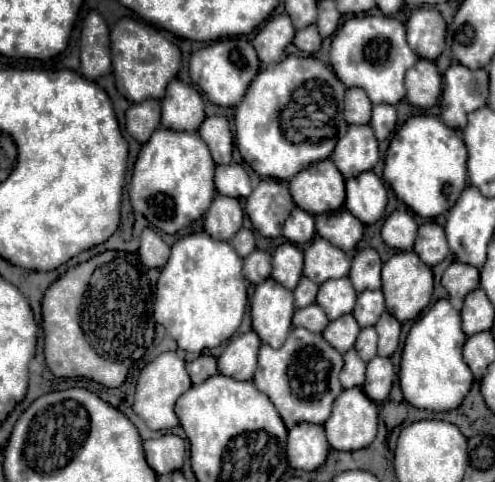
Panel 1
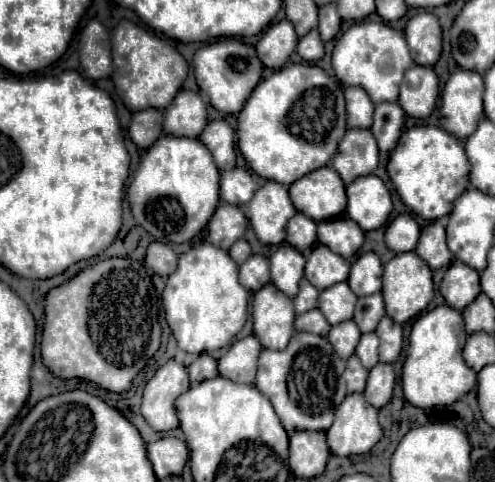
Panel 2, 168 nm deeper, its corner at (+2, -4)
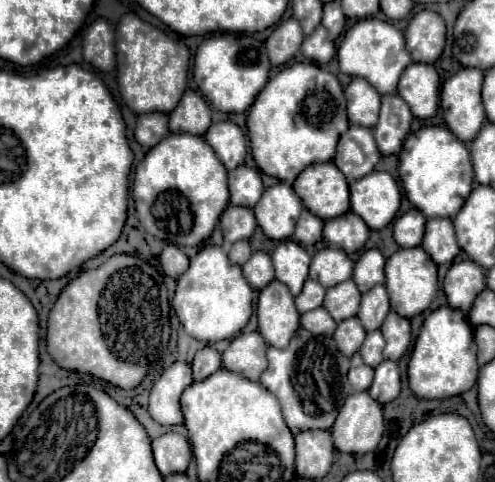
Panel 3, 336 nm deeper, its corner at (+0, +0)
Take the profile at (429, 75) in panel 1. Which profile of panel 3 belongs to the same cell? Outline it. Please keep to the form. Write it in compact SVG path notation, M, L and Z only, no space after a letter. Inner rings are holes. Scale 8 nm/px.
M409 64L399 80L397 94L407 102L415 118L431 118L439 106L439 74L431 64Z

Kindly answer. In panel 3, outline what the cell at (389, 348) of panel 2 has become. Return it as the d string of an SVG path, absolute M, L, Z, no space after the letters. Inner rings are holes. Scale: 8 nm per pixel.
M391 312L383 326L381 326L381 334L385 336L385 350L383 356L389 360L401 360L401 356L407 352L409 344L411 344L411 324L407 318L399 316L397 312Z

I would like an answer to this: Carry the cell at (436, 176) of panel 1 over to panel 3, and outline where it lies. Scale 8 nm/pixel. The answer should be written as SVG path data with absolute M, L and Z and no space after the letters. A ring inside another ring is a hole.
M427 126L407 136L399 154L399 176L409 202L427 216L453 218L473 190L473 166L467 146L443 126Z

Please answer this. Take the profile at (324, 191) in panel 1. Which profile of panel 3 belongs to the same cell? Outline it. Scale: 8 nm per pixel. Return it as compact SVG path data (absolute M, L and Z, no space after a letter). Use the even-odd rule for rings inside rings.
M333 162L307 166L293 182L293 190L305 208L321 220L349 212L349 186Z

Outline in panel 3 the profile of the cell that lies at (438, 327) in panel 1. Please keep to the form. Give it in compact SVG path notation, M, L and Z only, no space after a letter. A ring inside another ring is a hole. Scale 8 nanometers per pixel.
M441 306L427 316L421 332L415 340L415 348L409 360L409 388L419 398L451 398L465 394L477 382L477 360L475 360L473 328L461 310Z

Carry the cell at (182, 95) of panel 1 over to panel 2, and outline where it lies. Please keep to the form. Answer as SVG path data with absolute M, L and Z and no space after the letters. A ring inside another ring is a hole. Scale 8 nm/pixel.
M181 90L165 110L163 132L171 136L197 138L207 124L207 106L201 94Z

